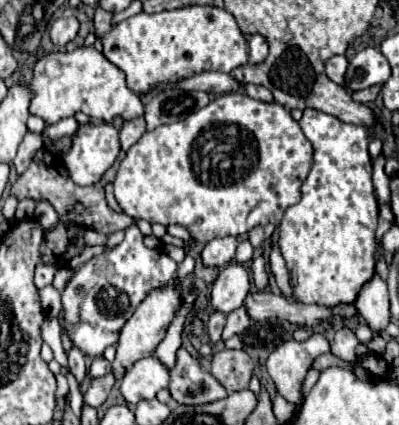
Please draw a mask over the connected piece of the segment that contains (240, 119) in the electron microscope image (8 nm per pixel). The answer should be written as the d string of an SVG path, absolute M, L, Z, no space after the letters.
M240 91L224 93L212 99L204 109L188 115L188 119L146 131L120 163L114 197L120 209L130 217L162 225L184 225L198 243L226 235L240 237L254 227L268 223L278 225L282 221L286 209L296 205L302 197L300 189L312 169L312 159L314 147L288 109L276 101L264 103L252 99Z

